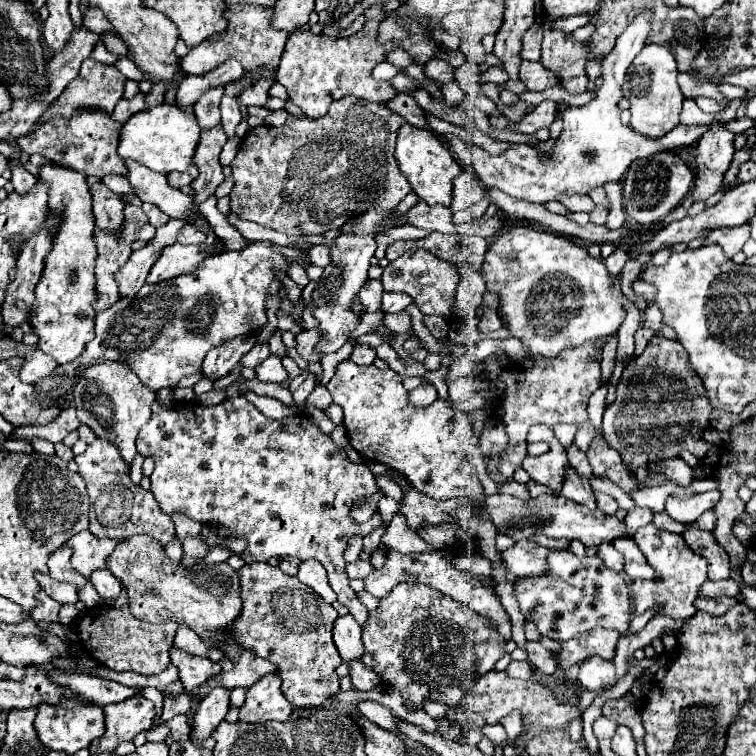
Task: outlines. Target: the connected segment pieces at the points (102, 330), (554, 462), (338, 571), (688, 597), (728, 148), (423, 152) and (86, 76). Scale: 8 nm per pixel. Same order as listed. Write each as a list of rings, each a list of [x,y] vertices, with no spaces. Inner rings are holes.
[[[252,242],[250,246],[246,246],[238,252],[236,250],[224,250],[220,254],[208,256],[206,260],[200,262],[196,272],[182,274],[182,276],[176,276],[176,278],[172,278],[168,282],[160,282],[160,284],[144,284],[144,288],[140,290],[140,292],[144,292],[144,296],[138,294],[136,298],[122,298],[122,300],[114,302],[108,310],[100,312],[94,320],[96,322],[96,328],[94,328],[96,338],[92,342],[88,342],[84,354],[80,358],[76,358],[74,362],[60,366],[56,370],[58,372],[56,378],[38,382],[36,390],[40,394],[48,392],[48,394],[54,394],[56,398],[60,398],[70,388],[70,382],[58,380],[62,374],[74,376],[78,368],[92,366],[94,362],[100,362],[100,360],[124,362],[142,380],[142,384],[146,384],[154,392],[160,388],[176,386],[176,382],[184,376],[202,374],[202,362],[204,362],[204,356],[210,348],[222,346],[224,342],[228,342],[236,336],[254,334],[256,330],[260,330],[266,324],[266,300],[268,300],[270,284],[274,280],[280,282],[280,278],[276,276],[278,272],[288,276],[286,272],[290,268],[290,264],[292,262],[276,250],[276,244]]]
[[[542,426],[542,438],[540,440],[548,442],[550,450],[542,456],[536,456],[536,458],[524,458],[522,468],[530,474],[532,480],[548,486],[558,496],[562,486],[564,486],[564,474],[568,468],[568,458],[566,458],[564,448],[560,446],[556,436],[552,434],[550,426]]]
[[[236,396],[236,398],[230,398],[230,400],[224,400],[222,404],[218,406],[202,406],[202,404],[194,404],[194,402],[188,402],[188,404],[176,404],[176,408],[170,408],[170,410],[160,410],[158,402],[154,404],[152,408],[152,418],[150,422],[140,430],[138,434],[138,440],[136,440],[136,446],[138,446],[138,452],[142,456],[154,456],[156,458],[156,468],[150,476],[152,480],[152,494],[156,496],[160,508],[164,510],[164,514],[172,516],[172,514],[184,514],[186,518],[194,520],[194,522],[200,522],[200,524],[220,524],[224,528],[230,530],[232,536],[242,536],[246,540],[246,550],[242,554],[238,554],[244,562],[268,562],[272,556],[274,558],[280,558],[280,556],[294,556],[298,560],[318,560],[326,570],[328,570],[328,578],[330,578],[330,586],[332,590],[338,594],[338,602],[344,604],[350,614],[356,618],[356,622],[360,626],[364,626],[366,618],[368,618],[368,610],[362,606],[360,600],[356,600],[356,594],[354,590],[350,588],[350,580],[348,576],[344,574],[344,548],[346,548],[346,542],[352,534],[370,534],[376,526],[382,524],[380,516],[374,516],[372,520],[364,522],[364,524],[356,524],[350,516],[348,516],[348,508],[350,504],[356,500],[356,498],[366,498],[370,494],[374,494],[378,490],[376,486],[376,480],[370,472],[370,468],[366,464],[356,464],[348,458],[346,452],[342,452],[330,436],[322,434],[318,426],[314,426],[314,422],[308,418],[308,416],[292,416],[288,420],[270,420],[266,418],[254,404],[250,404],[244,396]]]
[[[654,524],[642,526],[636,530],[632,536],[642,554],[646,556],[648,564],[656,570],[654,580],[642,580],[642,582],[632,582],[632,598],[634,598],[634,614],[644,614],[650,608],[656,608],[656,614],[668,614],[670,618],[676,620],[688,620],[692,614],[696,614],[694,600],[698,596],[698,588],[708,580],[706,578],[706,561],[696,552],[692,552],[680,534],[660,530]]]
[[[712,122],[708,124],[708,130],[696,144],[696,186],[692,188],[694,200],[708,200],[712,194],[716,194],[722,186],[722,176],[728,170],[732,156],[734,156],[734,132],[726,128],[726,122]]]
[[[404,124],[398,130],[394,158],[398,162],[400,172],[408,178],[408,182],[412,184],[412,190],[418,194],[420,200],[424,200],[430,206],[434,206],[434,204],[450,206],[450,200],[452,200],[452,178],[456,174],[460,174],[462,168],[450,156],[448,148],[434,136],[432,130],[416,128],[412,124]]]
[[[86,58],[80,74],[66,86],[56,104],[50,106],[48,114],[64,114],[64,118],[68,118],[74,108],[102,108],[110,114],[118,100],[122,100],[124,82],[126,76],[120,74],[116,66]]]

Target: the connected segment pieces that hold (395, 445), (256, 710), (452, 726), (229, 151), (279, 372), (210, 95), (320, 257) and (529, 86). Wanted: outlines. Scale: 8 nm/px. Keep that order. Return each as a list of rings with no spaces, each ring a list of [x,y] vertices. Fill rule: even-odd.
[[[352,360],[338,364],[336,374],[326,388],[330,390],[334,404],[344,410],[344,426],[352,448],[366,460],[382,462],[396,470],[414,490],[434,500],[464,496],[478,500],[484,496],[484,486],[472,472],[464,454],[464,442],[472,440],[472,426],[464,412],[448,408],[440,398],[428,408],[414,408],[408,402],[408,392],[402,386],[398,372],[392,368],[378,370],[376,366],[362,368]]]
[[[268,674],[252,684],[240,708],[240,722],[286,722],[292,714],[292,704],[280,690],[280,678]]]
[[[446,717],[436,718],[438,731],[441,736],[448,740],[459,740],[461,727],[457,722],[450,722]]]
[[[236,136],[225,143],[219,156],[222,166],[229,166],[231,164],[239,150],[241,142],[242,140]]]
[[[268,356],[258,368],[256,368],[256,378],[260,382],[284,382],[288,378],[288,372],[284,370],[282,362],[278,356]]]
[[[212,88],[194,106],[194,114],[198,118],[198,126],[202,128],[202,132],[210,130],[216,124],[220,124],[220,98],[222,98],[222,92],[224,92],[224,88]]]
[[[314,246],[308,250],[311,264],[325,268],[330,264],[330,250],[325,246]]]
[[[522,62],[520,80],[526,84],[526,90],[532,92],[542,92],[558,84],[558,78],[550,70],[546,70],[540,62]]]

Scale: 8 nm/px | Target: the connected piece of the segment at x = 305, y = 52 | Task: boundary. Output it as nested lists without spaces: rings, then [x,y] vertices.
[[[370,6],[366,12],[366,24],[360,32],[356,32],[350,38],[330,38],[324,34],[312,34],[312,32],[292,32],[288,42],[286,42],[286,50],[280,58],[280,66],[278,66],[278,74],[276,80],[288,90],[290,100],[310,118],[320,118],[328,112],[328,106],[344,96],[356,96],[356,98],[364,98],[370,102],[388,102],[390,98],[394,98],[398,92],[392,88],[390,82],[376,82],[372,78],[372,68],[384,60],[384,54],[390,52],[396,46],[404,46],[404,50],[408,50],[414,56],[414,62],[418,64],[426,64],[430,58],[434,58],[438,46],[436,42],[428,36],[428,32],[420,26],[416,26],[416,22],[408,20],[408,28],[410,28],[410,38],[396,44],[376,44],[376,30],[378,24],[386,18],[386,14],[382,14],[382,6]]]

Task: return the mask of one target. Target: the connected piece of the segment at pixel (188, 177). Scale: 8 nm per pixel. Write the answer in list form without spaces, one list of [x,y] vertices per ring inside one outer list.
[[[192,164],[192,166],[188,166],[188,170],[184,170],[184,172],[172,172],[172,174],[168,174],[168,182],[170,182],[170,186],[174,186],[174,188],[180,188],[180,186],[186,186],[186,184],[190,184],[194,178],[198,178],[198,168]]]

